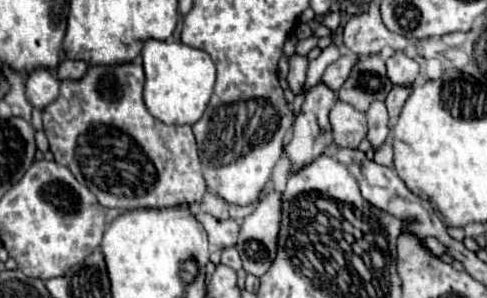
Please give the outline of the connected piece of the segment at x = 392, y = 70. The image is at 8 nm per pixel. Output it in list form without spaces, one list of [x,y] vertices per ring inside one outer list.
[[[397,51],[387,59],[387,77],[393,85],[411,85],[419,75],[419,65],[405,53]]]

